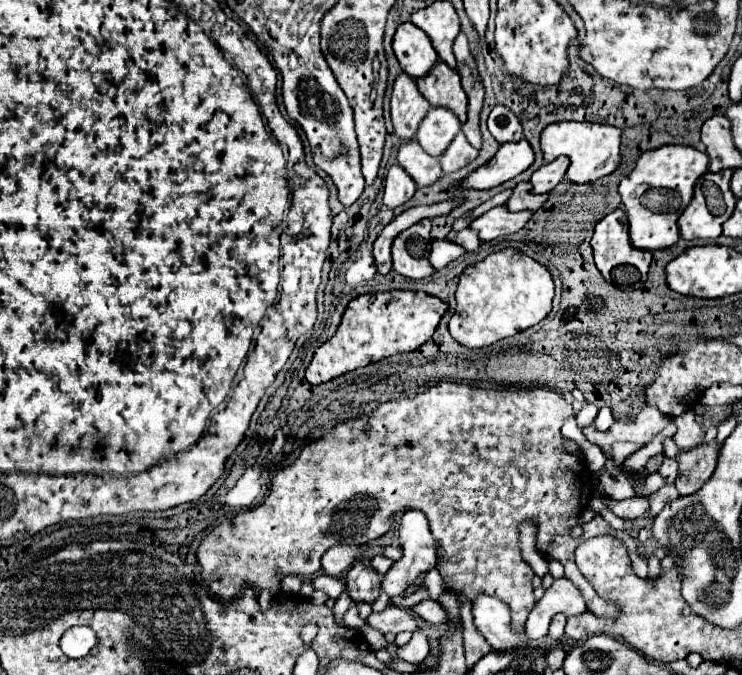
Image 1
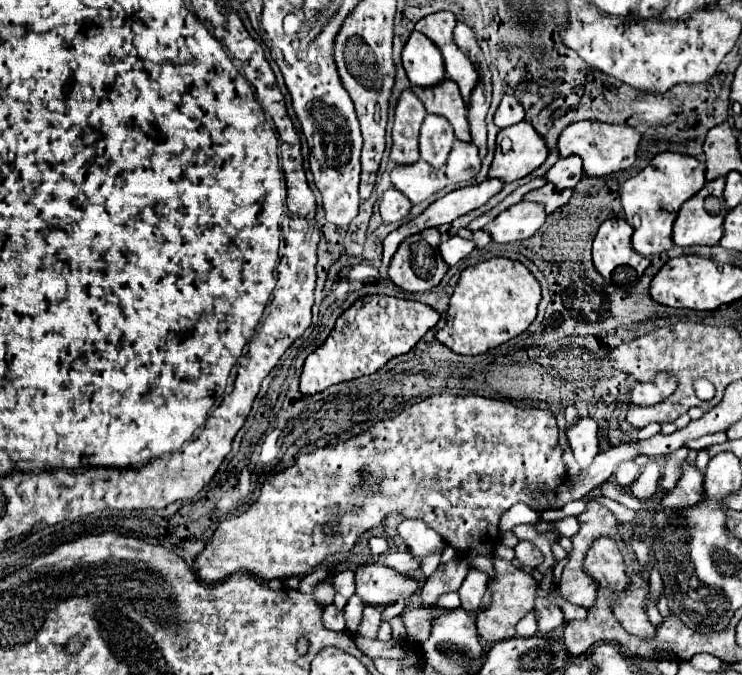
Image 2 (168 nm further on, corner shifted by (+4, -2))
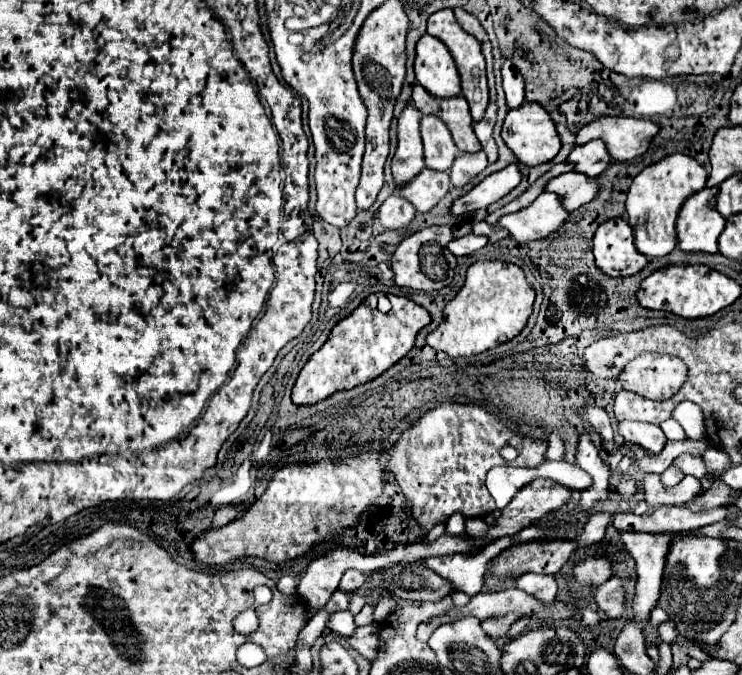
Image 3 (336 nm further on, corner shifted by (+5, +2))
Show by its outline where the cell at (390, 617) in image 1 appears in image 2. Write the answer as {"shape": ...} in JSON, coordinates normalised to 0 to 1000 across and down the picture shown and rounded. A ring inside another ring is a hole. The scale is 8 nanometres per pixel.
{"shape":[[[553,902],[539,911],[555,953],[571,953],[580,944],[582,917],[590,908],[593,908],[593,902]]]}

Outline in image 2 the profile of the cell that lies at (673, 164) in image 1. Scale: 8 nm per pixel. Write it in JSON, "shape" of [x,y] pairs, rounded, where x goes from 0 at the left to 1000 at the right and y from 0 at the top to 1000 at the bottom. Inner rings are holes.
{"shape":[[[889,227],[884,230],[873,247],[860,253],[854,262],[849,262],[836,277],[836,298],[841,307],[841,324],[854,339],[852,348],[852,366],[857,375],[879,381],[898,369],[903,369],[906,360],[906,330],[914,319],[914,310],[922,298],[927,298],[933,289],[938,289],[951,265],[949,265],[951,244],[933,230],[919,227]]]}

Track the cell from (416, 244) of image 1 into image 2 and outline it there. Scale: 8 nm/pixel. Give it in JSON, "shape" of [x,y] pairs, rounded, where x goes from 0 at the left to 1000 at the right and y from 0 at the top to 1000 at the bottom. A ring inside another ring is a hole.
{"shape":[[[580,336],[577,342],[566,342],[561,348],[553,348],[553,354],[544,354],[539,360],[534,378],[526,387],[523,410],[528,413],[528,419],[553,434],[577,431],[577,428],[588,425],[596,416],[598,404],[604,401],[604,393],[598,390],[598,384],[590,375],[590,363],[593,363],[593,345],[585,336]]]}

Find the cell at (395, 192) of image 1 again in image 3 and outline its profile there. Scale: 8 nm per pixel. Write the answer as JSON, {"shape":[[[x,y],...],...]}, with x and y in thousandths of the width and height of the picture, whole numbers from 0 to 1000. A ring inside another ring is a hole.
{"shape":[[[527,289],[511,307],[511,324],[519,339],[546,339],[559,321],[559,307],[540,289]]]}

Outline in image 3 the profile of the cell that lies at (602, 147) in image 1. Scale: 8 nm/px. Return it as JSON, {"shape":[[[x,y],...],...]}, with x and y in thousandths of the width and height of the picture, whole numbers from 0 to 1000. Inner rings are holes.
{"shape":[[[807,173],[778,197],[778,215],[813,206],[826,239],[848,239],[875,221],[877,206],[888,197],[888,185],[875,176],[853,173]]]}

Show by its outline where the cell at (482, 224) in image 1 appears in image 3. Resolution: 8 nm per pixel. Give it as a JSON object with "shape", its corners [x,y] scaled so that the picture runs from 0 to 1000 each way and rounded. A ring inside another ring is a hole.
{"shape":[[[735,283],[713,307],[675,321],[673,333],[681,336],[694,357],[713,360],[735,354],[743,345],[753,342],[764,324],[767,316],[759,307],[759,295],[748,286]]]}

